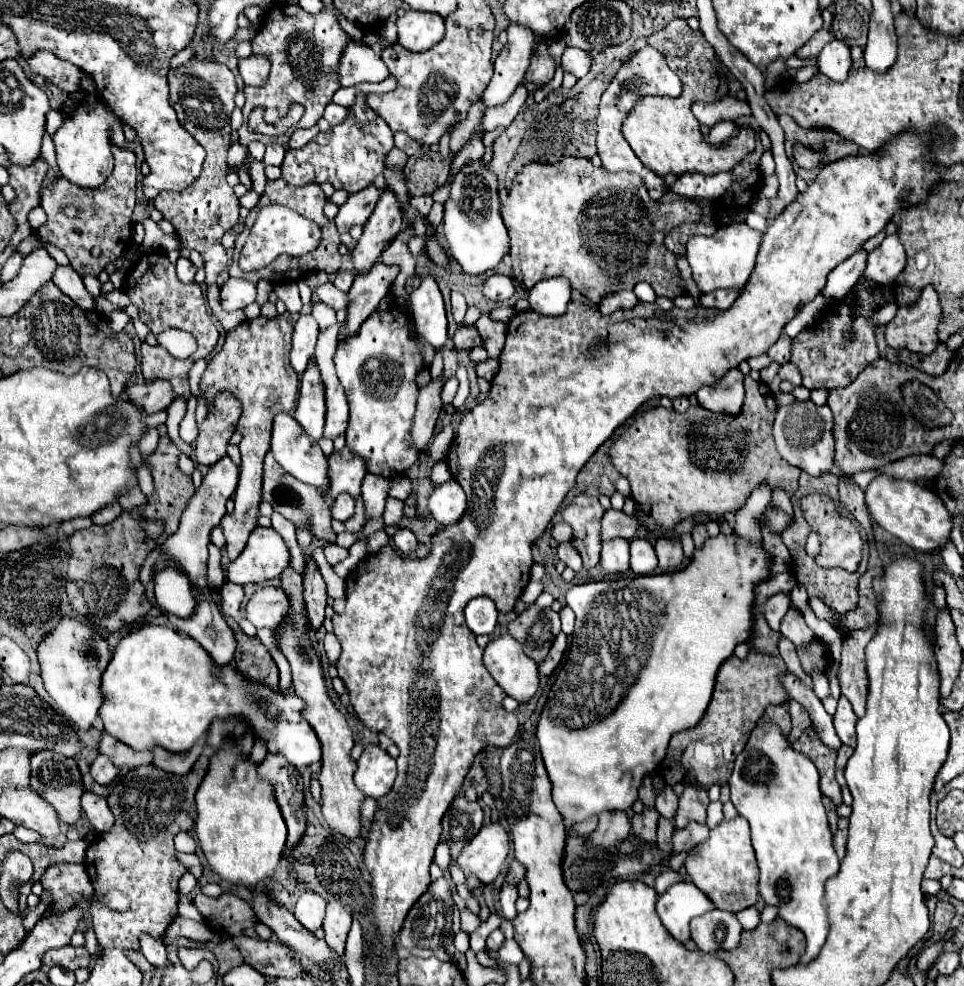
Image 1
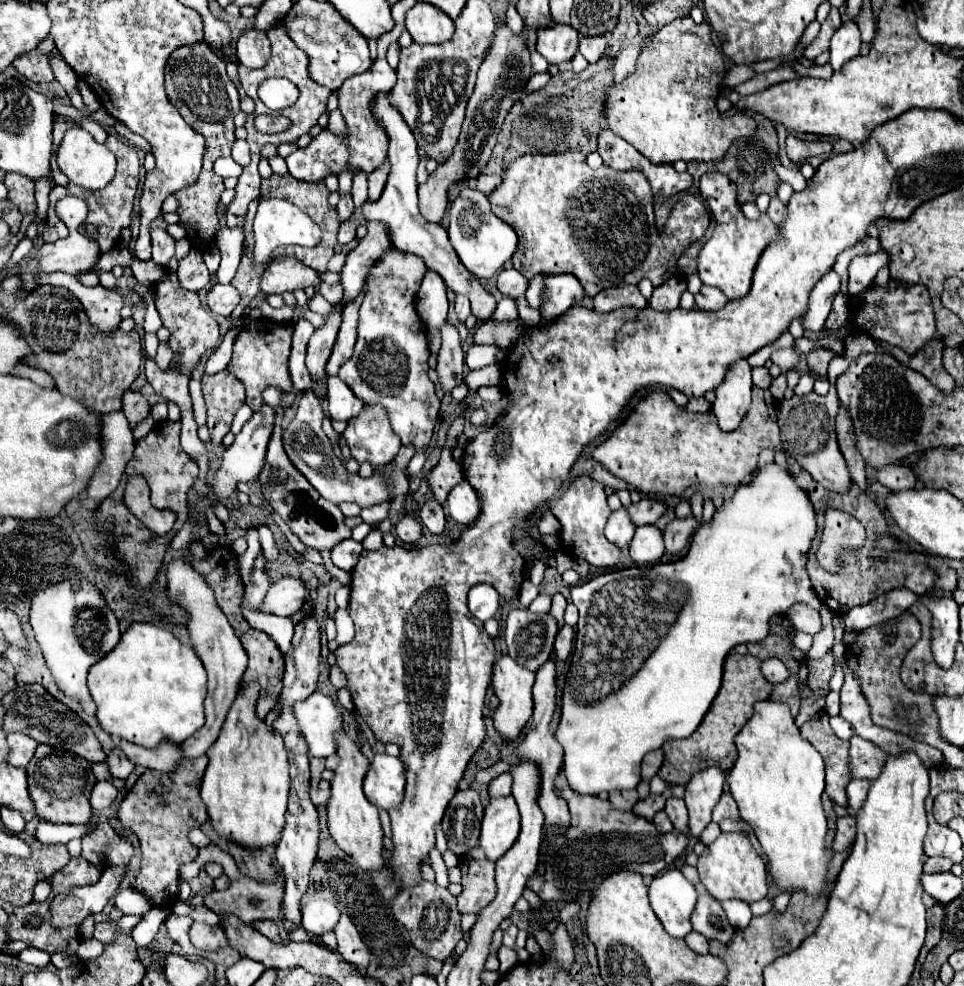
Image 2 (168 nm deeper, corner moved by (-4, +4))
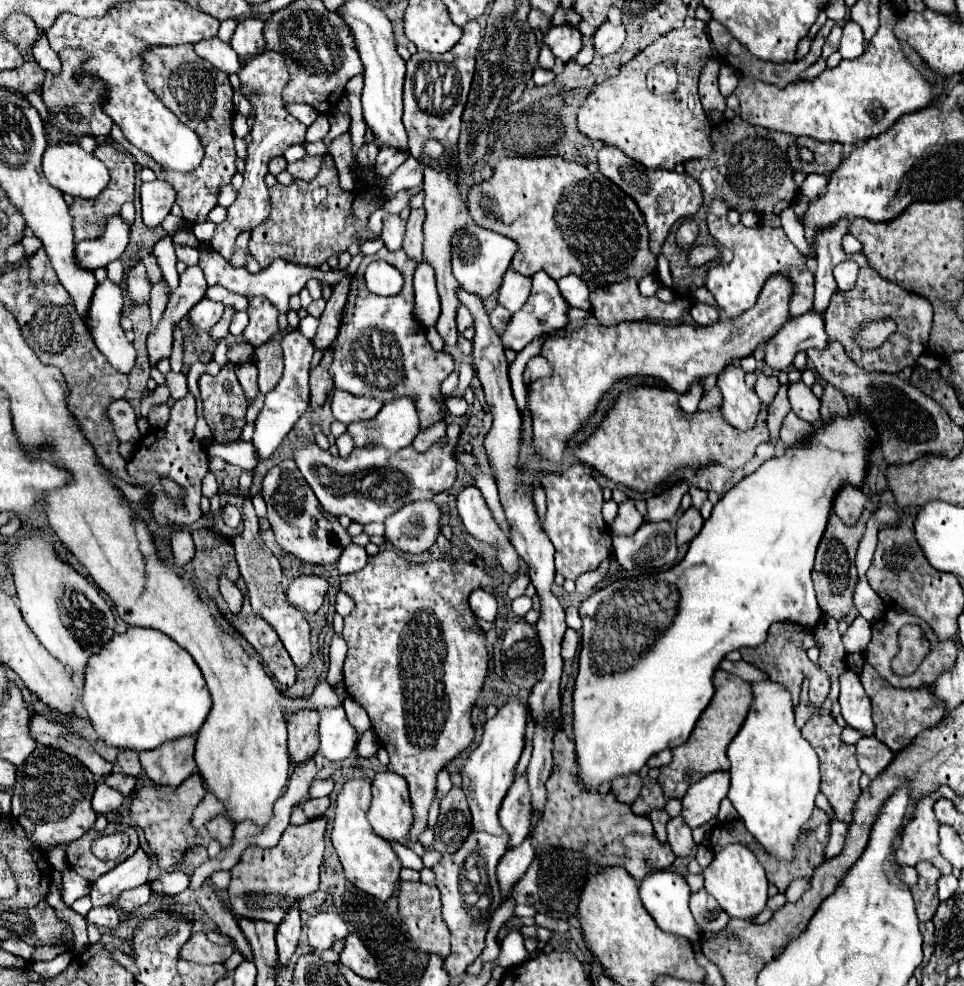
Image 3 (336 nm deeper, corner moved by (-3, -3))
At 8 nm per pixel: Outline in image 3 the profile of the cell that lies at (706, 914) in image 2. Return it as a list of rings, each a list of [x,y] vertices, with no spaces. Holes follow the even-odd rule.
[[[700,888],[698,892],[692,892],[690,910],[696,924],[708,932],[722,930],[730,920],[730,916],[718,906],[718,902],[704,888]]]

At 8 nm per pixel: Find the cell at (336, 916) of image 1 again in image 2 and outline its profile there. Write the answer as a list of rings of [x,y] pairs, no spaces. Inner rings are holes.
[[[343,913],[333,931],[337,935],[337,951],[345,957],[345,961],[353,963],[359,969],[365,969],[369,965],[369,951],[361,941],[353,921]]]

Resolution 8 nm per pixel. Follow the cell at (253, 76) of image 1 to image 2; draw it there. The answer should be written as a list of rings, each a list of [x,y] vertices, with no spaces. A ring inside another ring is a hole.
[[[249,29],[239,37],[237,57],[239,57],[241,65],[245,65],[249,69],[261,69],[261,67],[265,67],[269,55],[271,55],[271,45],[267,41],[265,31]]]

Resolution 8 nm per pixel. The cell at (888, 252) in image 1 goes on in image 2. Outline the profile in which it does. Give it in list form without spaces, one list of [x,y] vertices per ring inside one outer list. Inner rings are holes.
[[[879,249],[873,255],[855,257],[848,267],[848,294],[856,296],[863,289],[867,289],[873,283],[877,271],[889,265],[889,259],[891,257],[885,249]]]

